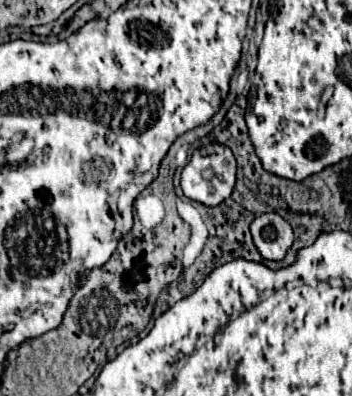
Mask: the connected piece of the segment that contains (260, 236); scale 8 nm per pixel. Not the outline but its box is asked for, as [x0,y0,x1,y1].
[250,213,296,261]

